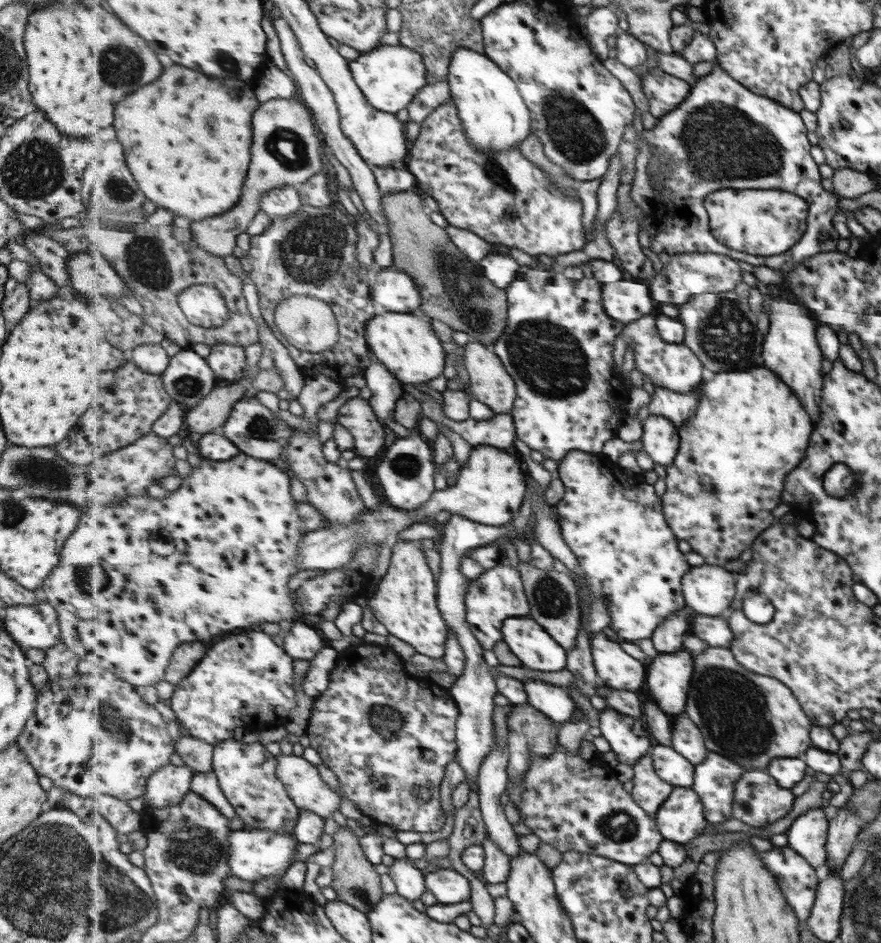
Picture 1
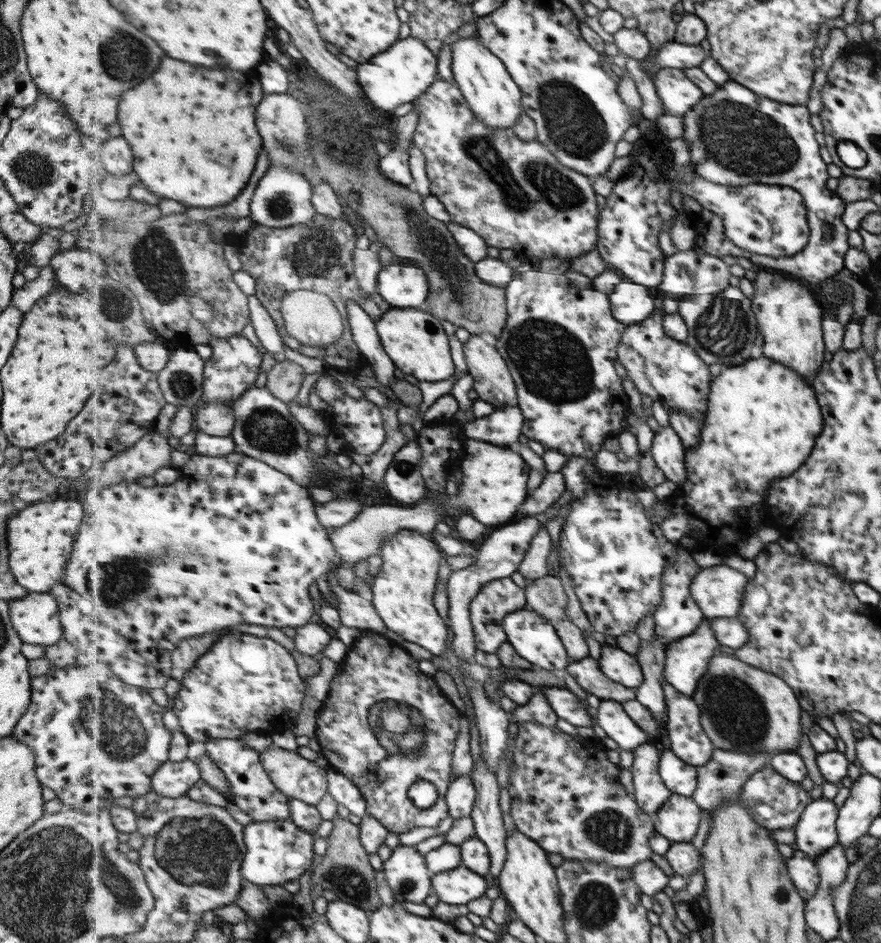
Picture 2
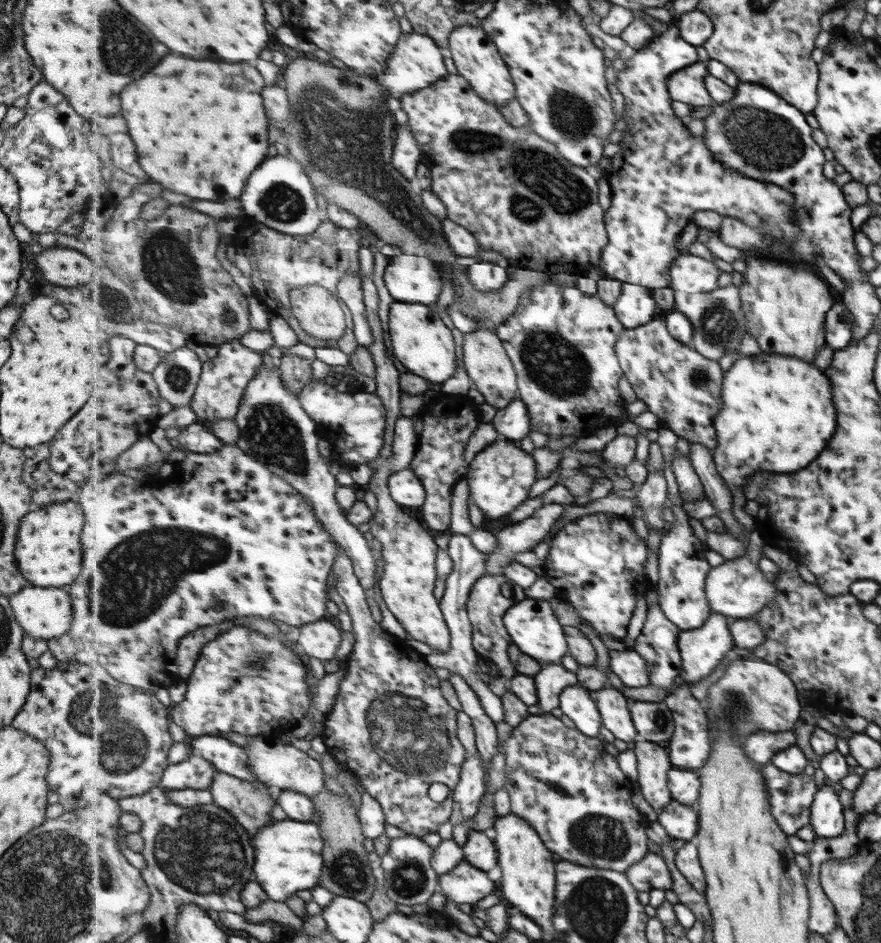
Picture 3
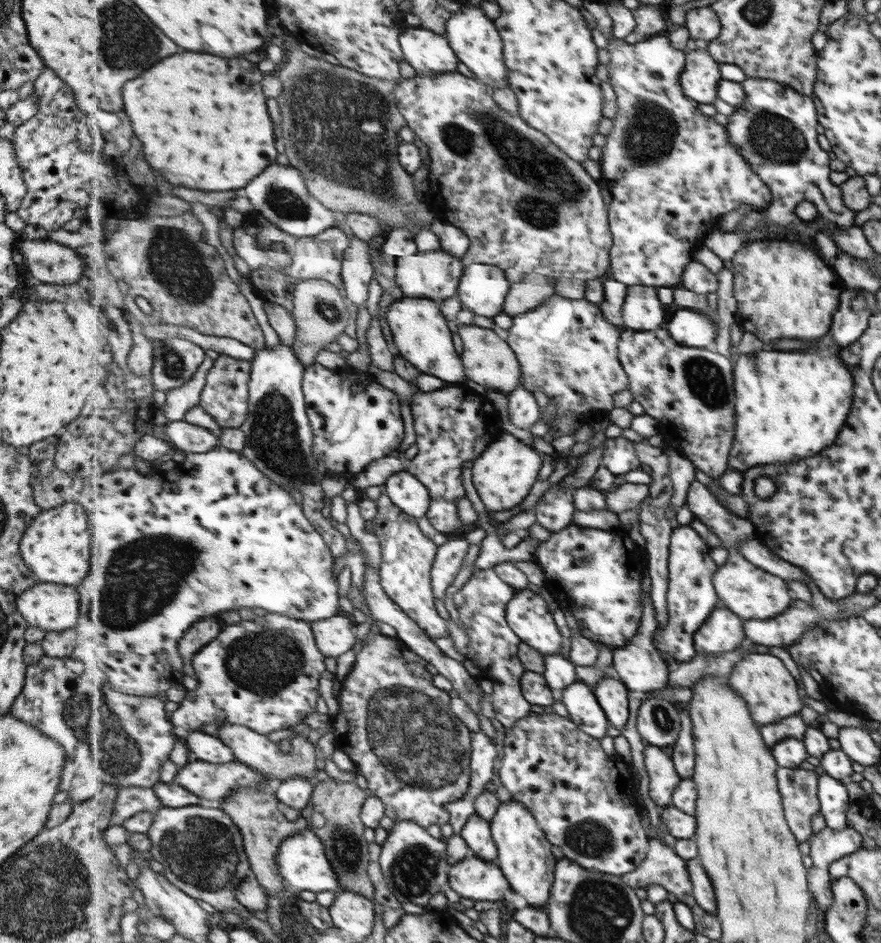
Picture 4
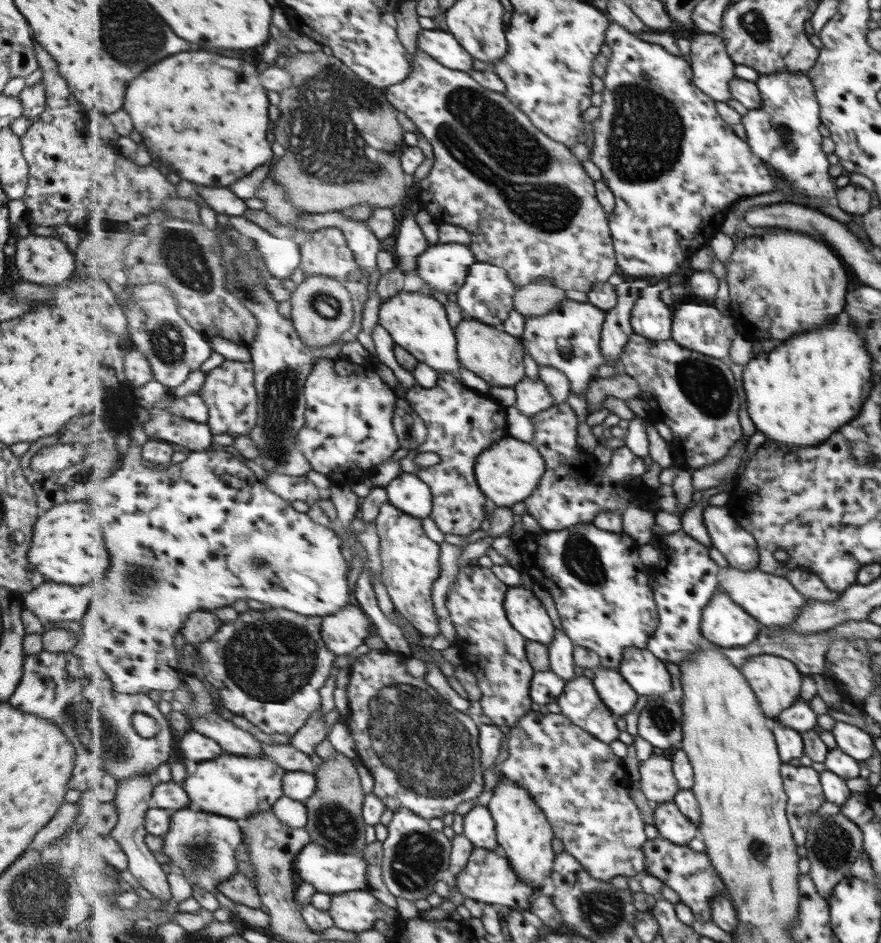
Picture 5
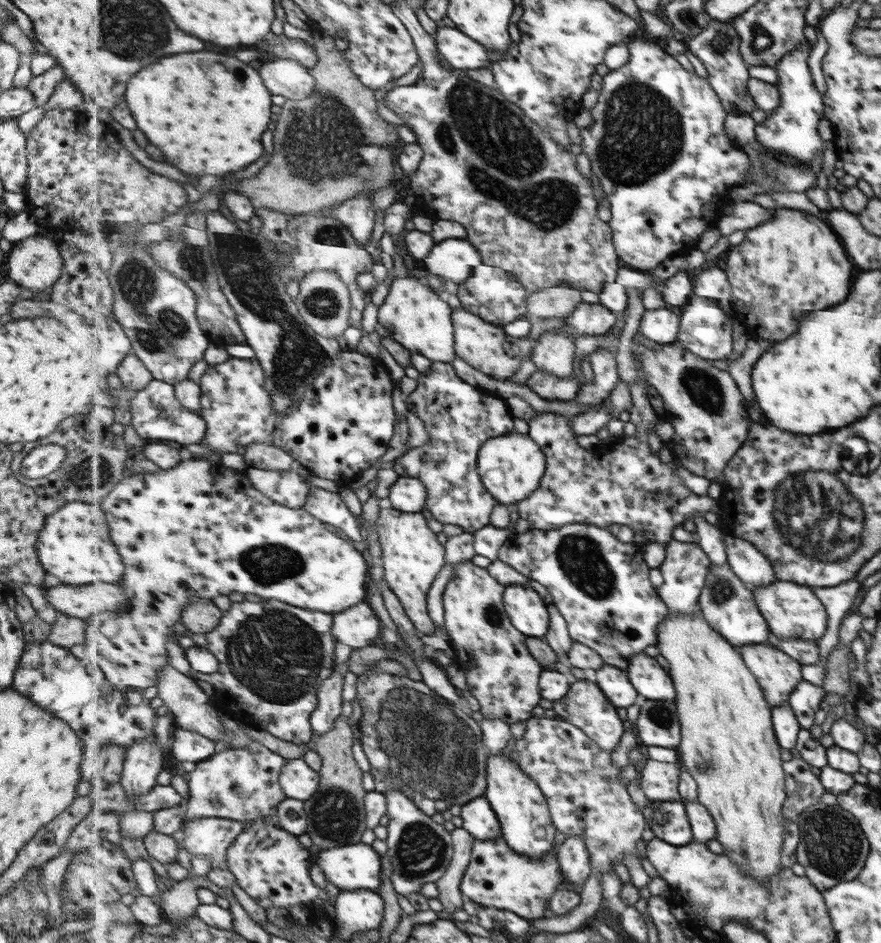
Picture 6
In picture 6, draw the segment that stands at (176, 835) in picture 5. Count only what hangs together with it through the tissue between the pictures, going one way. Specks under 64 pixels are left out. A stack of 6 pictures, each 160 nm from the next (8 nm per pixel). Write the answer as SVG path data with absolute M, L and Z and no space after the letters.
M219 817L196 818L191 822L185 822L182 830L185 834L185 842L181 844L181 848L187 850L191 856L209 859L212 867L217 867L221 862L227 862L229 847L242 834L245 827L245 821L220 819Z

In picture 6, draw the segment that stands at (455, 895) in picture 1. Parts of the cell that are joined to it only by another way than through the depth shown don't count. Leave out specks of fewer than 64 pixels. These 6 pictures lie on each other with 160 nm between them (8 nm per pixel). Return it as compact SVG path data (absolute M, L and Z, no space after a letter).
M501 836L498 839L476 839L461 890L465 898L476 905L511 911L534 920L543 918L563 880L566 880L566 876L562 874L562 866L555 851L534 859L512 849Z

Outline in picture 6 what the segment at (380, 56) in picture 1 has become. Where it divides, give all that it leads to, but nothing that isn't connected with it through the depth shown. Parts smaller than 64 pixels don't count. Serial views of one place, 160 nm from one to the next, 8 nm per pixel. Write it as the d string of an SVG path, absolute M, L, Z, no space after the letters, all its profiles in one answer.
M439 25L435 35L438 52L455 70L477 70L493 64L490 50L456 26Z

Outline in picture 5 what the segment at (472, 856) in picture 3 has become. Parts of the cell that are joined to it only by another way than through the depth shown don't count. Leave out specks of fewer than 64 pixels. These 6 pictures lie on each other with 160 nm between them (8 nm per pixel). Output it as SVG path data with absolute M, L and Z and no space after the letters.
M475 805L464 815L464 835L477 848L488 848L506 856L498 841L498 830L488 805Z

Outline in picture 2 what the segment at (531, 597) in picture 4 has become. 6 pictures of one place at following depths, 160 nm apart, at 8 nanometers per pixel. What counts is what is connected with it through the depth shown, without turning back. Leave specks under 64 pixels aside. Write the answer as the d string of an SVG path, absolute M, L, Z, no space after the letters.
M521 609L506 616L504 628L509 636L509 643L515 648L519 656L529 660L535 668L544 668L557 674L564 673L571 664L566 646L559 636L558 628L547 620L540 612L535 609Z

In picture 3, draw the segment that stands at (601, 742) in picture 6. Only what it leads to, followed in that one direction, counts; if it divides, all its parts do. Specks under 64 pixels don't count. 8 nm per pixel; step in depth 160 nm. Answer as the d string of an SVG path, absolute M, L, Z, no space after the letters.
M577 685L565 688L560 696L560 709L565 716L574 722L576 728L583 734L590 737L600 737L599 732L601 732L601 728L604 726L602 716L598 708L598 702L595 702L595 700L591 698L587 687Z

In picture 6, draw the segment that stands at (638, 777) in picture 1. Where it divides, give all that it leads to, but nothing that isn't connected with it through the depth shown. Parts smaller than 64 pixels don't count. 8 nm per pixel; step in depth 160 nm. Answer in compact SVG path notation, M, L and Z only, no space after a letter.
M645 758L640 766L640 789L651 801L681 801L683 765Z

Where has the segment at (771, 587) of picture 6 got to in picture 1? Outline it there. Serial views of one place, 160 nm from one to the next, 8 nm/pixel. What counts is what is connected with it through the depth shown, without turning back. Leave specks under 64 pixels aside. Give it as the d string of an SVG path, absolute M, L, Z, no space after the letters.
M703 564L692 567L682 580L684 596L688 607L694 614L721 617L728 613L738 592L737 575L725 570L724 567Z

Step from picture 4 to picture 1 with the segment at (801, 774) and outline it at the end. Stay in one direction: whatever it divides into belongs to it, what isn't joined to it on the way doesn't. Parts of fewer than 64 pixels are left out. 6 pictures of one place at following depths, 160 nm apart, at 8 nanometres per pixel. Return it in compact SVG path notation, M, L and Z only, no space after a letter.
M753 770L735 785L734 817L752 827L766 827L783 818L792 807L794 796L775 784L764 770Z

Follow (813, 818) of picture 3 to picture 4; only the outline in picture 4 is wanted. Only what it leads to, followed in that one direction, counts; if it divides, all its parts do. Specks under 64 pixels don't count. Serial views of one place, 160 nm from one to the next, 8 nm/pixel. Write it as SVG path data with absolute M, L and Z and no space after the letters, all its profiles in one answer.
M822 773L817 780L817 798L827 827L833 830L845 828L845 810L847 810L847 792L841 782Z

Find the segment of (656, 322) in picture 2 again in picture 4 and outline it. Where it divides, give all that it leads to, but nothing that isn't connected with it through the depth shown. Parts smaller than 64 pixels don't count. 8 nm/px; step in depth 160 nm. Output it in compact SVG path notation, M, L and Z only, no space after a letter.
M667 327L659 330L636 331L626 328L618 344L619 358L630 377L633 400L659 422L659 432L665 436L667 447L673 448L695 463L703 473L720 480L729 469L733 442L735 442L735 377L734 364L727 356L714 349L688 347L679 344Z

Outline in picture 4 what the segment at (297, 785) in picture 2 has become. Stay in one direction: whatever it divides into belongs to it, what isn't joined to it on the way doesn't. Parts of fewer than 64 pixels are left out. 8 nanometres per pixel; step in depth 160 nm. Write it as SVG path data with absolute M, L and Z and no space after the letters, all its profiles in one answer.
M224 724L219 727L218 737L227 746L233 749L237 760L243 764L258 770L263 773L270 781L274 783L287 782L293 780L295 777L305 777L305 780L315 783L315 762L317 762L317 752L315 752L315 743L309 742L307 732L297 735L291 740L292 748L287 754L279 751L278 747L260 732L255 732L253 729L243 726L241 724Z

